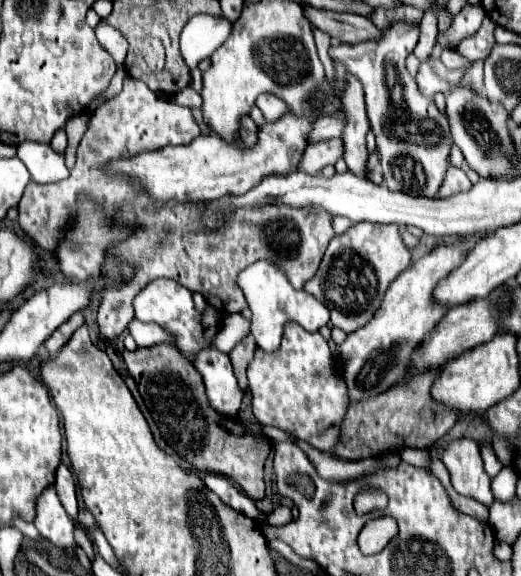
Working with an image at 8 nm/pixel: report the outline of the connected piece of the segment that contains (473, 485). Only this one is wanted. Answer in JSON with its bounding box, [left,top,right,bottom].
[426,438,494,506]

